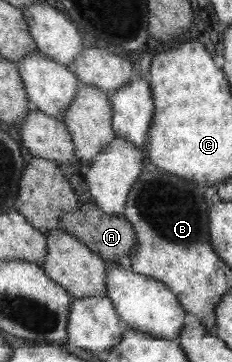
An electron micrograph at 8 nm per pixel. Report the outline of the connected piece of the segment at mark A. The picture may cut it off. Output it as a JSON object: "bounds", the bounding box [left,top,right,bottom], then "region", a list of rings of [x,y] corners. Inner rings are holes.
{"bounds":[59,201,138,263],"region":[[[93,201],[86,202],[75,212],[65,212],[59,219],[59,229],[77,238],[103,260],[116,263],[125,263],[131,248],[135,248],[138,243],[134,229],[125,217],[103,213]]]}

